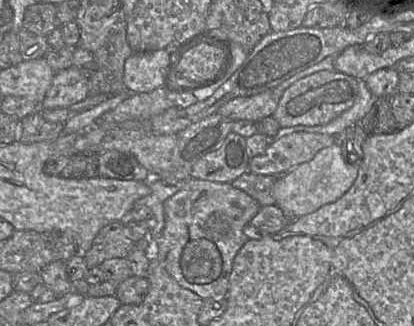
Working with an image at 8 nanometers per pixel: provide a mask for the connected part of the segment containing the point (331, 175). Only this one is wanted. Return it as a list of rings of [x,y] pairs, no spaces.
[[[335,143],[321,149],[311,160],[276,176],[272,187],[272,196],[276,205],[282,209],[288,219],[299,218],[343,196],[353,185],[358,167],[344,159],[341,146]]]

